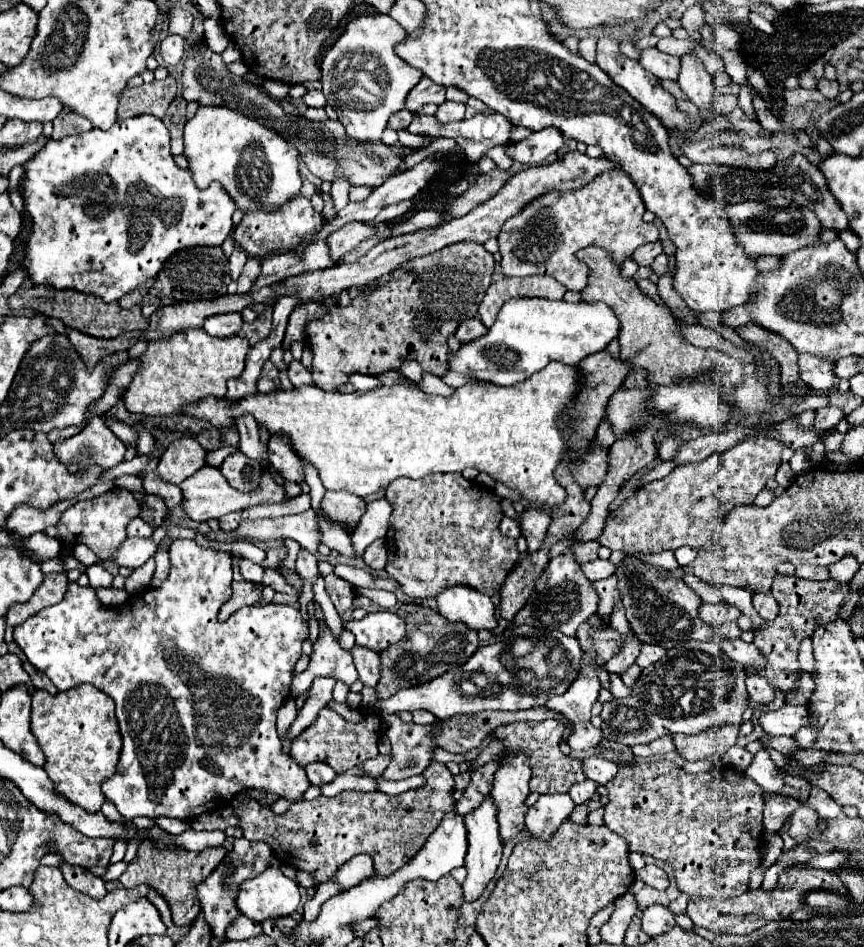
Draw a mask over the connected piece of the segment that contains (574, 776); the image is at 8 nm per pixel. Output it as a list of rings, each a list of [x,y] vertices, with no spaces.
[[[542,720],[542,722],[514,722],[508,726],[500,726],[494,736],[504,740],[504,750],[526,750],[530,754],[530,768],[532,768],[532,780],[530,790],[538,794],[556,794],[556,792],[568,792],[572,784],[584,780],[582,768],[578,768],[578,760],[564,756],[558,748],[560,738],[564,736],[564,724],[558,720]]]

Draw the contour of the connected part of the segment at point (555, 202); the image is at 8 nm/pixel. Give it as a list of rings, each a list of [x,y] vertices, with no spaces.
[[[622,168],[598,174],[590,184],[574,192],[546,192],[504,222],[498,234],[502,272],[506,276],[546,274],[554,276],[568,290],[582,292],[590,276],[590,268],[576,256],[582,248],[604,248],[612,262],[622,268],[624,260],[638,246],[658,240],[658,228],[642,220],[644,212],[646,206],[636,184]]]

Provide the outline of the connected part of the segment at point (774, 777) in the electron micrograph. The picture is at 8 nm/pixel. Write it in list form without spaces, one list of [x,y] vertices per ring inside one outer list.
[[[756,754],[750,768],[746,770],[746,776],[750,776],[764,792],[778,792],[784,786],[782,776],[776,770],[776,764],[768,758],[768,754]]]

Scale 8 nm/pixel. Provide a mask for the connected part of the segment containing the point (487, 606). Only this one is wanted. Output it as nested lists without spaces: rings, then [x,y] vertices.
[[[464,584],[448,586],[436,596],[436,602],[440,614],[452,622],[464,622],[474,630],[496,628],[494,604],[490,596],[478,592],[476,588]]]

